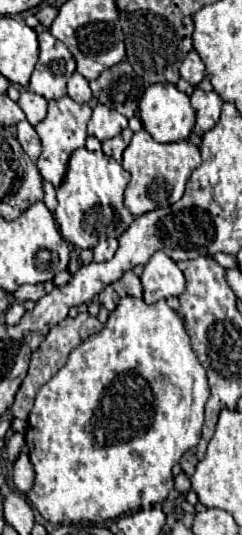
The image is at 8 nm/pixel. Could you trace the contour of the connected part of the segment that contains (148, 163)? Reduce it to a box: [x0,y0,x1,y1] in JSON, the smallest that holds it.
[122,129,202,217]

